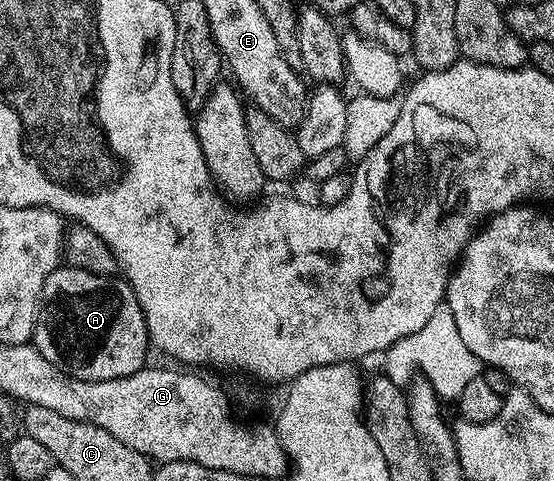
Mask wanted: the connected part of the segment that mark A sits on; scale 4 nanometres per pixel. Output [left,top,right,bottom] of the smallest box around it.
[32,267,148,381]

